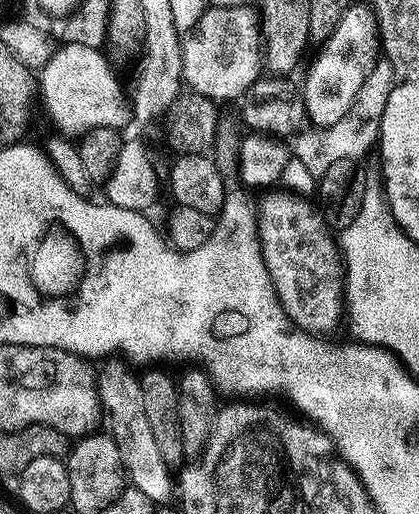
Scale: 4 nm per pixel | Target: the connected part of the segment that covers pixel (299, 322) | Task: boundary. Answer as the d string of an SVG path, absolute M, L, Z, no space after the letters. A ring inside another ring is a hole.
M280 192L264 195L257 211L257 233L261 241L261 258L271 278L273 290L281 307L285 309L285 317L296 329L304 330L314 336L328 335L328 330L337 326L337 306L339 310L339 246L331 235L331 227L325 223L325 216L316 205L309 203L308 197L292 192Z

